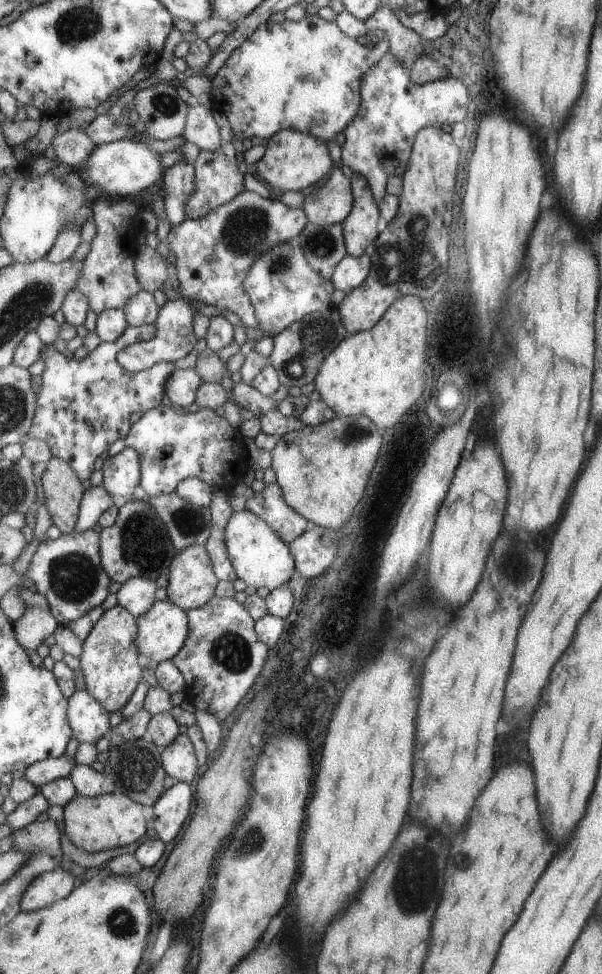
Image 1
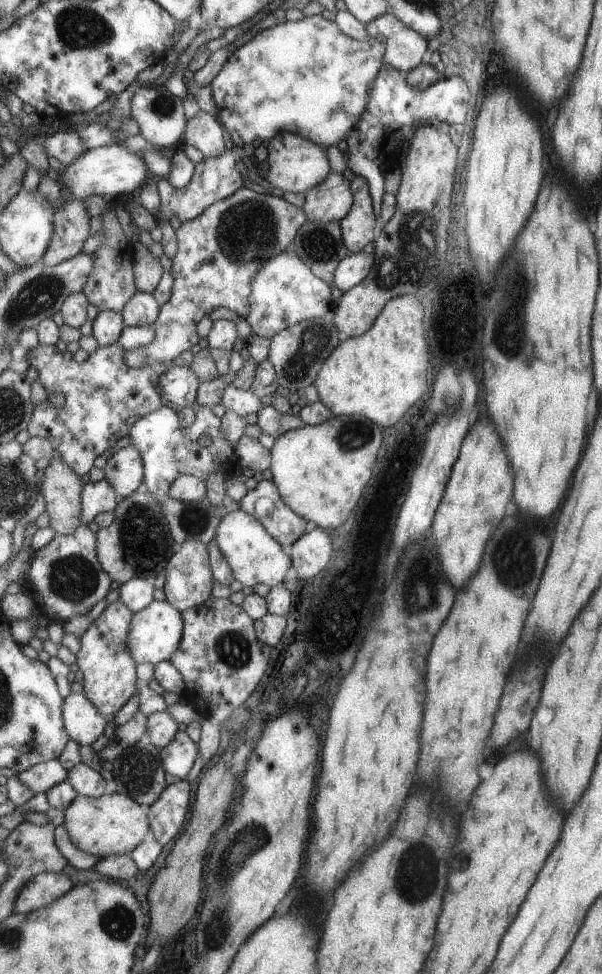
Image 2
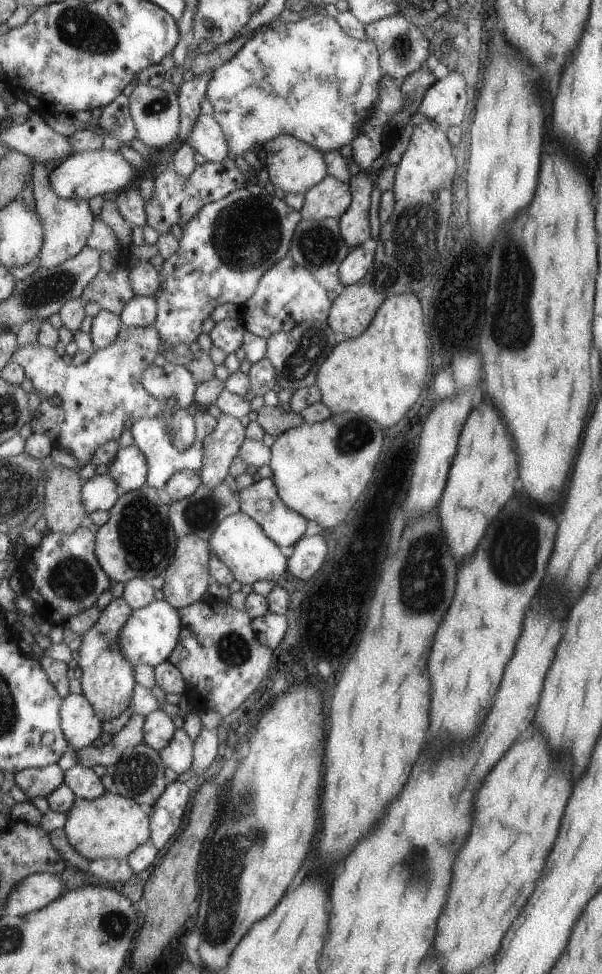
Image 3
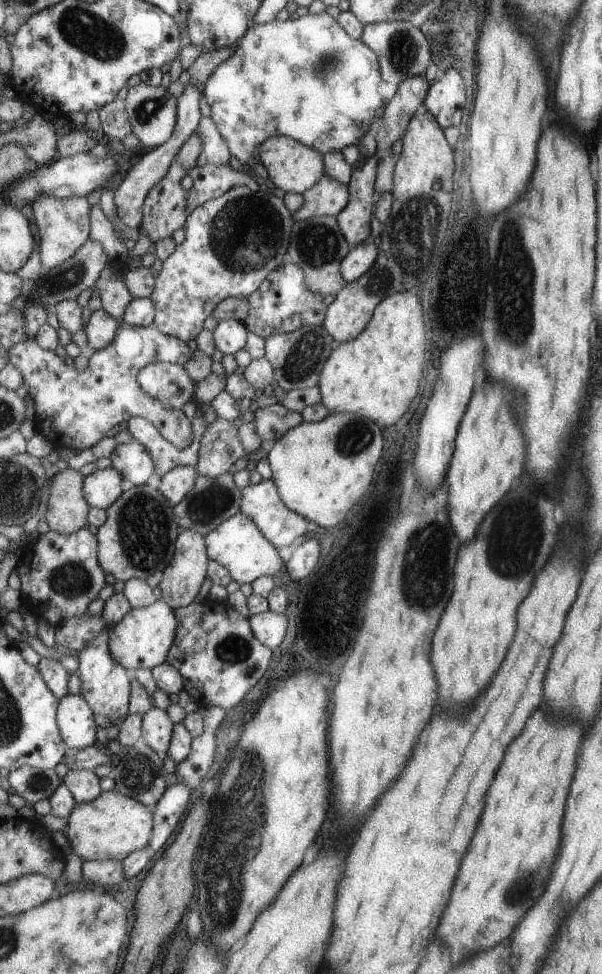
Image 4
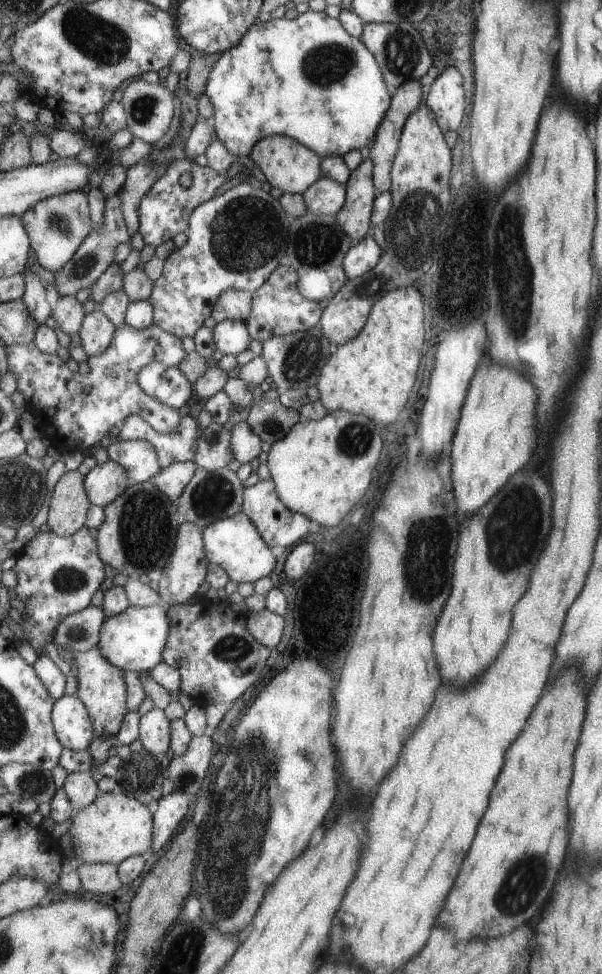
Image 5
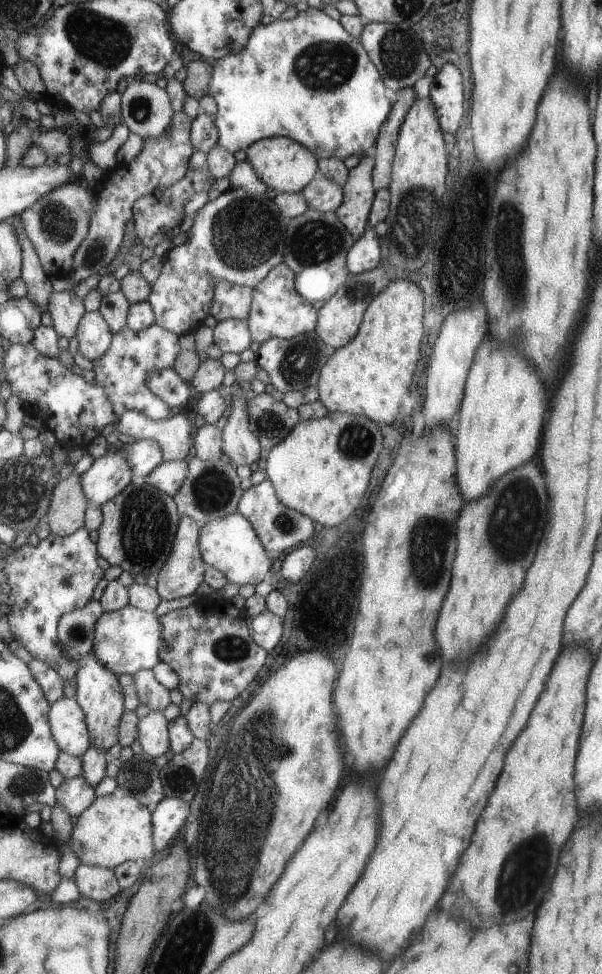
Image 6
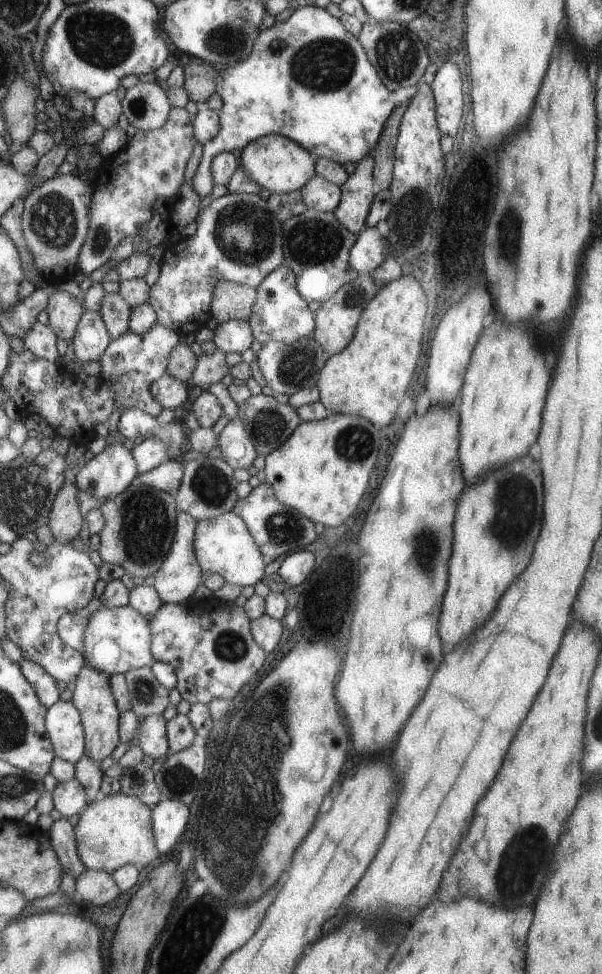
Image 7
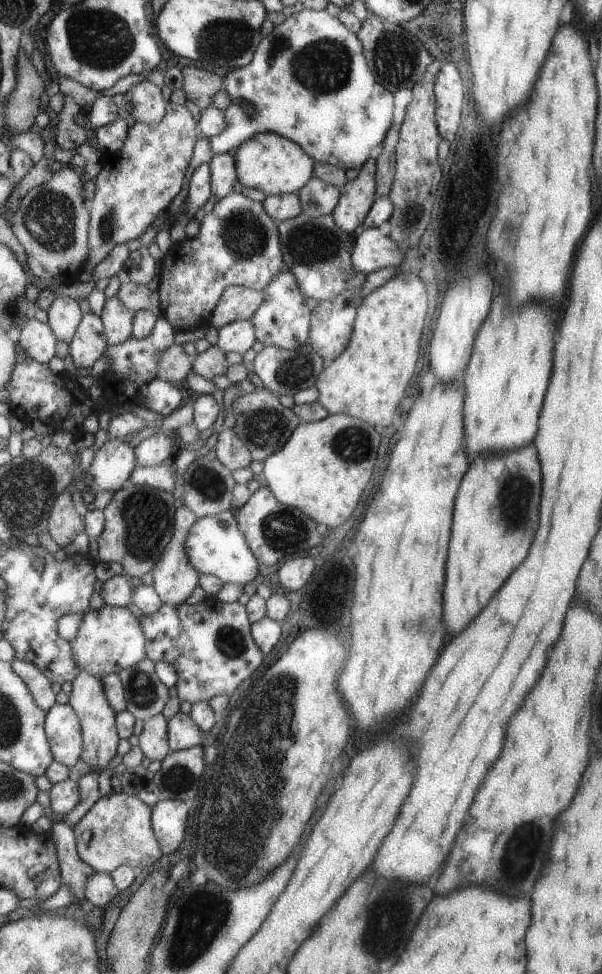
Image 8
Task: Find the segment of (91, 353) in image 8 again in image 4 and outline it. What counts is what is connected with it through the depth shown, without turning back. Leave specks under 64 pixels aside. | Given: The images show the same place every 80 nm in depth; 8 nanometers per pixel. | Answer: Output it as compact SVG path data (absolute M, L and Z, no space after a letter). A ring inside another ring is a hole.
M105 309L96 310L84 327L87 342L95 351L107 348L116 337L120 322Z

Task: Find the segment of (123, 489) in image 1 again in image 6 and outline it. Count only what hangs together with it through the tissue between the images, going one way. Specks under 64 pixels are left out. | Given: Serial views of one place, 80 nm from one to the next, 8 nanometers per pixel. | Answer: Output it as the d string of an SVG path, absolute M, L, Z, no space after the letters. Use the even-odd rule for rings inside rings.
M144 438L136 443L131 443L123 449L110 446L110 450L123 451L127 460L132 464L133 476L143 479L165 462L164 452L160 442L153 438Z

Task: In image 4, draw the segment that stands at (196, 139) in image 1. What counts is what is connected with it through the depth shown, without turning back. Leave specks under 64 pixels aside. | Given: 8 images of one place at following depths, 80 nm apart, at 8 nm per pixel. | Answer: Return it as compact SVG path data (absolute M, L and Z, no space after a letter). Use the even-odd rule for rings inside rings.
M204 117L197 130L204 142L204 154L207 162L217 166L225 166L231 160L232 152L217 123L212 117Z

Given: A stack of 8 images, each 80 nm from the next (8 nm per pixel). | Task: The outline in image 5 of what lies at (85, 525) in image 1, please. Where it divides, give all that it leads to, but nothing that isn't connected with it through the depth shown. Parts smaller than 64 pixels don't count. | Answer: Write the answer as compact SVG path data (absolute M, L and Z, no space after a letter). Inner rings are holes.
M111 458L93 467L86 475L85 482L92 504L101 508L119 498L131 484L128 470Z

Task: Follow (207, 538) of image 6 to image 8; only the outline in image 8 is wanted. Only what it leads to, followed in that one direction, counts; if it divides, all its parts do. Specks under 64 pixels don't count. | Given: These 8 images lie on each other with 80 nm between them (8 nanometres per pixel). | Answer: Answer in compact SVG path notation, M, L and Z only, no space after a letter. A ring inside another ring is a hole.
M231 509L198 519L190 530L186 550L189 551L192 566L201 575L215 575L225 583L242 585L250 580L255 581L253 576L257 574L257 558L251 552Z

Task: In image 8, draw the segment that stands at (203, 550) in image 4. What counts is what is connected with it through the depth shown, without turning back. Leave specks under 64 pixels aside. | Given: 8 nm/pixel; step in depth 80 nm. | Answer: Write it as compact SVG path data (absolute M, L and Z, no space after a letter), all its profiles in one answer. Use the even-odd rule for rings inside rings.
M180 504L176 513L176 527L174 537L169 545L167 545L166 553L159 560L158 565L152 571L153 585L165 603L181 604L187 600L187 597L195 586L200 584L200 576L198 570L192 566L189 551L186 550L186 542L190 536L190 530L195 522L198 521L198 514L191 510L189 506Z

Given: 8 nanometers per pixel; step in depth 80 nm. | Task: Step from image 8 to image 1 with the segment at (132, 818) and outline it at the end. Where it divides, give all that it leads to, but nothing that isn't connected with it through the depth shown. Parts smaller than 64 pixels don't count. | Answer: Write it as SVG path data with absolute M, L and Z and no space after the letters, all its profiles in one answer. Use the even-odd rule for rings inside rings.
M120 791L96 797L86 797L78 793L64 807L63 822L66 833L80 849L90 853L112 851L133 845L146 838L149 822L145 818L143 805L131 800Z

